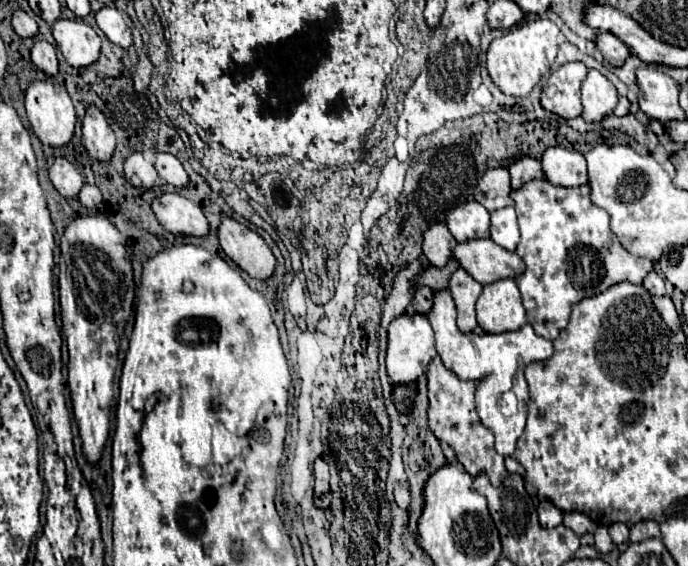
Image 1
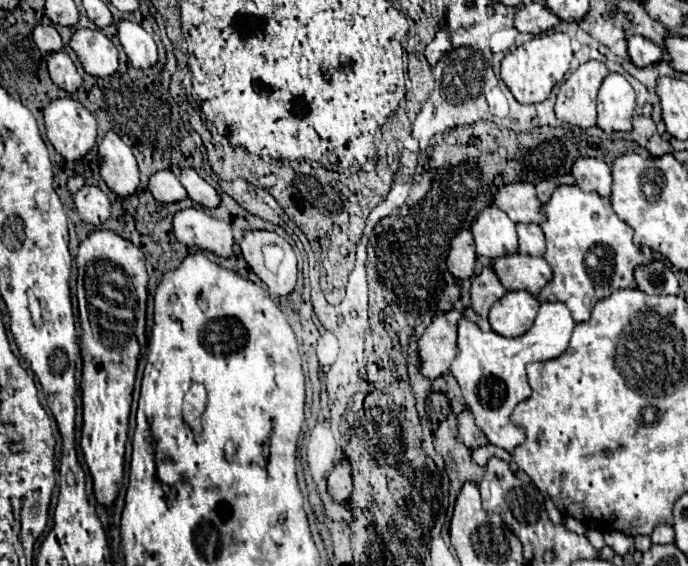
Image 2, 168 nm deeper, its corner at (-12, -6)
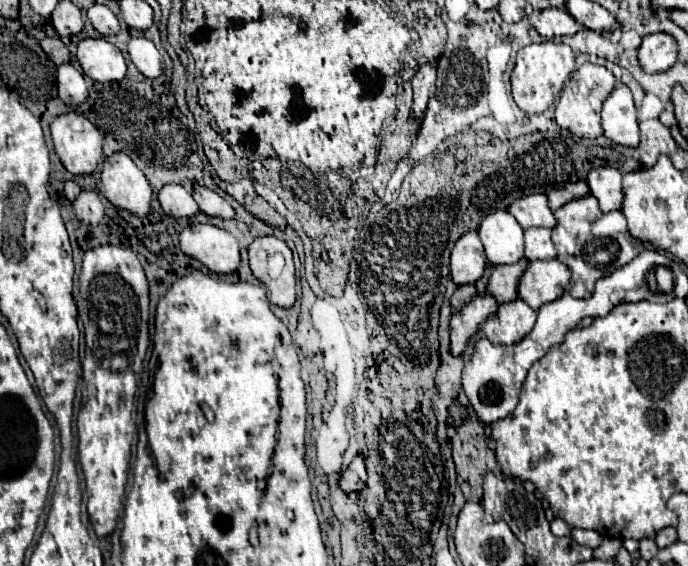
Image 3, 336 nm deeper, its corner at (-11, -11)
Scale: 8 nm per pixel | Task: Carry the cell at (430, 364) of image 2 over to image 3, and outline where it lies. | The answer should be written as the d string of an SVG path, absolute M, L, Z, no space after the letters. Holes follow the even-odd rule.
M483 294L453 314L451 318L451 352L453 354L461 354L467 348L467 342L471 340L471 336L479 330L479 326L489 316L497 312L497 306L499 302L495 300L495 296Z

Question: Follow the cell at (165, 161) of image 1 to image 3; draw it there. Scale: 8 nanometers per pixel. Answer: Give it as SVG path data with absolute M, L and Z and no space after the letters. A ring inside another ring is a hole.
M193 186L193 198L199 204L199 210L209 216L219 216L223 220L229 220L235 216L235 208L225 198L221 198L217 192L205 186Z

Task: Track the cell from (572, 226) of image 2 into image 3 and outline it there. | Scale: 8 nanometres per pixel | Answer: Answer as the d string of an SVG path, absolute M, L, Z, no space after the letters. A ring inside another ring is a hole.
M591 194L565 204L555 212L555 216L557 226L553 230L553 242L559 250L559 260L571 268L571 282L565 292L575 298L589 298L593 294L593 284L599 278L609 276L617 268L625 266L643 250L643 244L629 236L625 216L621 212L603 214L597 206L595 196Z

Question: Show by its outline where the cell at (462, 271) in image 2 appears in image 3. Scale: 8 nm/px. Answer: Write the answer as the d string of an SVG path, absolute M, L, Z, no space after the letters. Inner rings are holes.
M475 230L463 234L451 252L451 278L457 286L477 282L487 266L483 244Z

